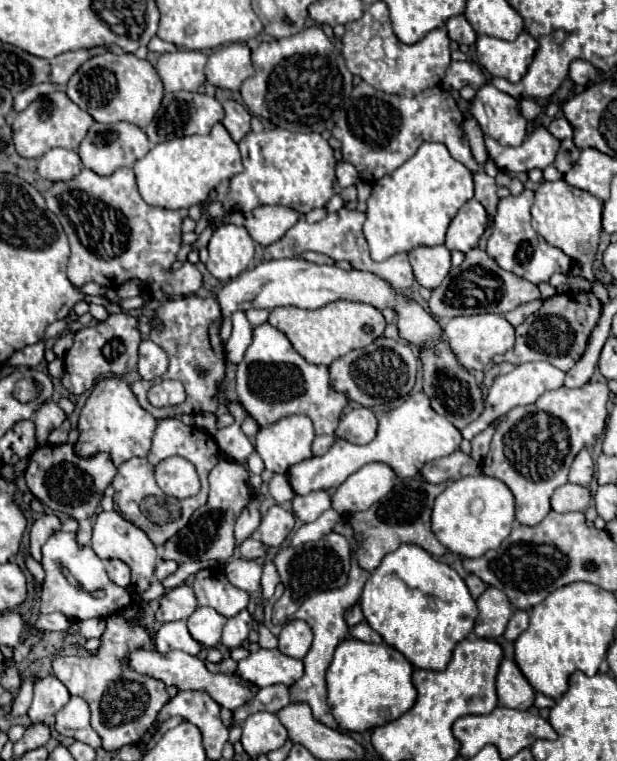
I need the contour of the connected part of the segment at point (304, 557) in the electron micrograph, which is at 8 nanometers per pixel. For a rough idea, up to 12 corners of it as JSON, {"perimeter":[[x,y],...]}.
{"perimeter":[[328,533],[282,547],[274,565],[284,595],[274,625],[284,625],[306,597],[344,587],[350,541]]}

